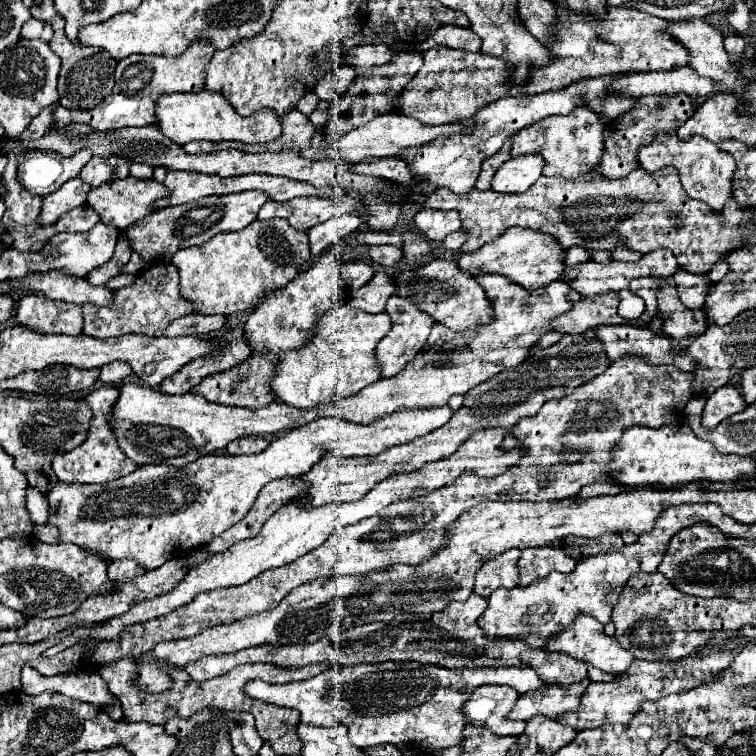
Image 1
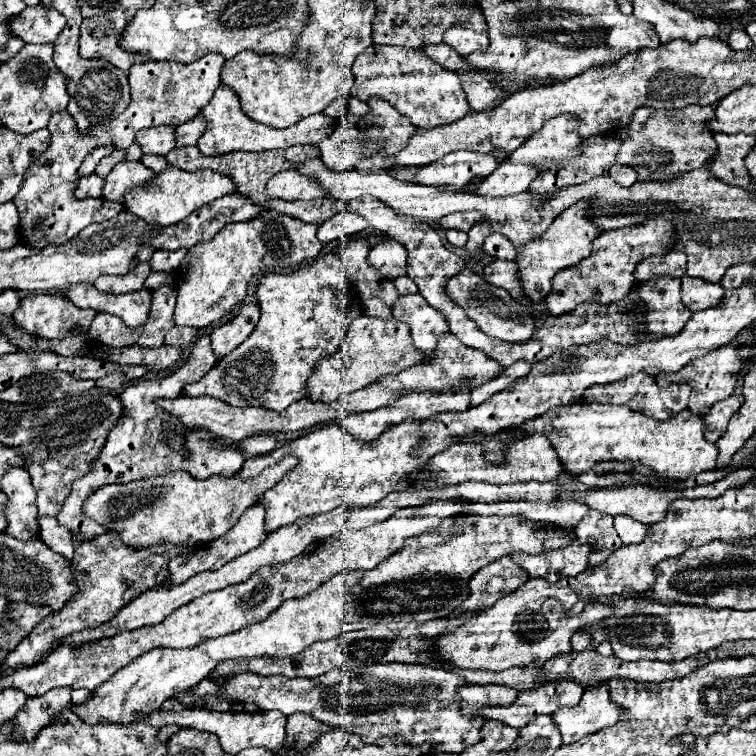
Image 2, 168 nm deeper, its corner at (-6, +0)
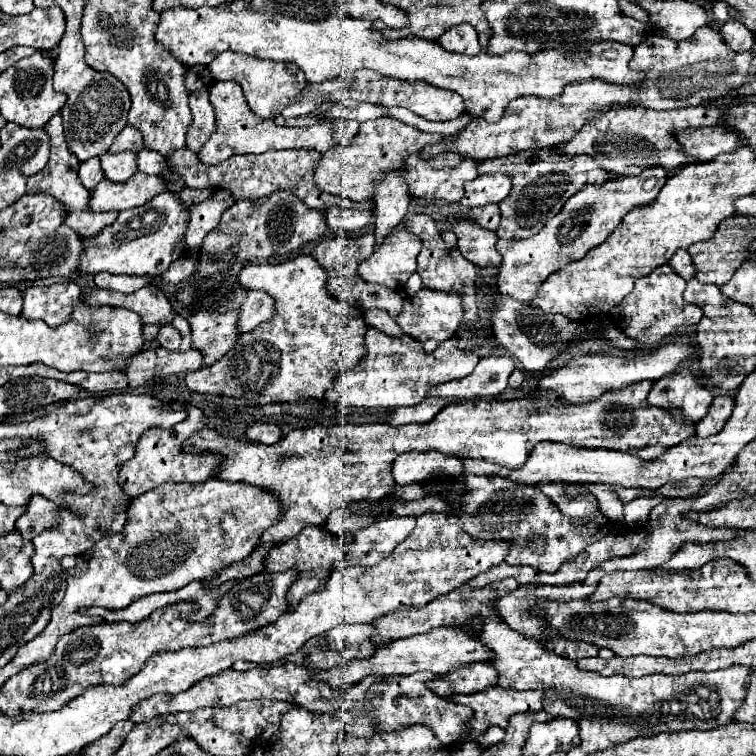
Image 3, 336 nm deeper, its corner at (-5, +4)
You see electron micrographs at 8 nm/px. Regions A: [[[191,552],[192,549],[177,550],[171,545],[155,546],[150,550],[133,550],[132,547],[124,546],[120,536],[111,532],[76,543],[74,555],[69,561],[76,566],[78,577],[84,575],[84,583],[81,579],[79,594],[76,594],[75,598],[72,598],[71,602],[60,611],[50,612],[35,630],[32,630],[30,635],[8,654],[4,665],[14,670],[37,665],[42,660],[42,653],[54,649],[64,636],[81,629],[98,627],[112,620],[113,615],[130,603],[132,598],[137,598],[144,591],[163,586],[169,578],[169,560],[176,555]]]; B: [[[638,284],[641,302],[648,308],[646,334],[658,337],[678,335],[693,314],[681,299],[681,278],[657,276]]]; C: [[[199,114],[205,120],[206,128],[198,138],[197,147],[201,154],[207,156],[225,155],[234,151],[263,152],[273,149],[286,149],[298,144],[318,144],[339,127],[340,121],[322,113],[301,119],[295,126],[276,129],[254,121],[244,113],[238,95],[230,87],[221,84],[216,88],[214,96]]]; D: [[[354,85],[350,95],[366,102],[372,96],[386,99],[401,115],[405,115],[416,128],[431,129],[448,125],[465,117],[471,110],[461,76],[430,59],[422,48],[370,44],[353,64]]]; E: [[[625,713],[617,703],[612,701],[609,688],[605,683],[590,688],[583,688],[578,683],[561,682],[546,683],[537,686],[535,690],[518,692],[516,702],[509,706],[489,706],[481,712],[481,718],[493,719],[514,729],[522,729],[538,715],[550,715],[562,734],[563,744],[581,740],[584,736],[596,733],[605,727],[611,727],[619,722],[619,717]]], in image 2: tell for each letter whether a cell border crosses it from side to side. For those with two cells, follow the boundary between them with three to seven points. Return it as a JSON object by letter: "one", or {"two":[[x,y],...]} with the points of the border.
{"A":"one","B":"one","C":"one","D":"one","E":{"two":[[585,688],[581,699],[574,706],[562,706],[551,716]]}}

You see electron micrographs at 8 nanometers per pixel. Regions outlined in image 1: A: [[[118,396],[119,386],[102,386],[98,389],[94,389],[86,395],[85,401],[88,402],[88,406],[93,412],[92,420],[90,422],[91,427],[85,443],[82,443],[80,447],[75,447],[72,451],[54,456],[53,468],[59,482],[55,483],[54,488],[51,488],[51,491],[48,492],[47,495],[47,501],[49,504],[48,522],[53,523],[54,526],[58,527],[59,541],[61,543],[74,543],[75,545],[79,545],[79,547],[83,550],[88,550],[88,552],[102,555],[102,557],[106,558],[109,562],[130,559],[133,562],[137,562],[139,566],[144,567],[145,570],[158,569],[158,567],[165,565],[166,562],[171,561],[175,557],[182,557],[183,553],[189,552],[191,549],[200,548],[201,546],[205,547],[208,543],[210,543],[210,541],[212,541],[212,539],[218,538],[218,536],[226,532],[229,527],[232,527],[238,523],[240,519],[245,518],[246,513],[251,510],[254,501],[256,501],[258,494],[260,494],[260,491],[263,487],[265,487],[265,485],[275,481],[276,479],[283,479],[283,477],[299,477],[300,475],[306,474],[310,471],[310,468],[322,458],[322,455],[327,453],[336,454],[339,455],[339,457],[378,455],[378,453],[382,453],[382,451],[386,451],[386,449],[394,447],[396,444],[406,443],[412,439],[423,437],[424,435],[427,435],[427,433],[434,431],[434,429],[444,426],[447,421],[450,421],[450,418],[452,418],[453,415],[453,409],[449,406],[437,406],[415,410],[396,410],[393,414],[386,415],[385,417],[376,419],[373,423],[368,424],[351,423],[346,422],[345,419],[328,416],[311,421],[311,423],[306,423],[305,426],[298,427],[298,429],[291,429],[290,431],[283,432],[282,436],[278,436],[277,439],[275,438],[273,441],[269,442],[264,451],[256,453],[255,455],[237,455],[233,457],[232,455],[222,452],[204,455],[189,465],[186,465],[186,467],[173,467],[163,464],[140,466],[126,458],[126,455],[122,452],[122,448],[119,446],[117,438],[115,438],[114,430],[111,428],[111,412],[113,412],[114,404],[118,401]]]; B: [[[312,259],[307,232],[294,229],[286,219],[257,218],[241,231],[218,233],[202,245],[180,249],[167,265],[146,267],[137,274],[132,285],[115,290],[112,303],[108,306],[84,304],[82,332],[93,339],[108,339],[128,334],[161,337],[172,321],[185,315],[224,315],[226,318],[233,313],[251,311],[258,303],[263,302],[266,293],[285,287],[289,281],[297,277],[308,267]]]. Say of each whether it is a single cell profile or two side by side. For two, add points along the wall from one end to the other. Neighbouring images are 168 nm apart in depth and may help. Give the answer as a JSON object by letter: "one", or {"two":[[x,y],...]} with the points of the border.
{"A":{"two":[[141,466],[124,476],[101,483],[59,481]]},"B":{"two":[[171,261],[179,277],[178,286],[180,294],[192,304],[193,313]]}}

